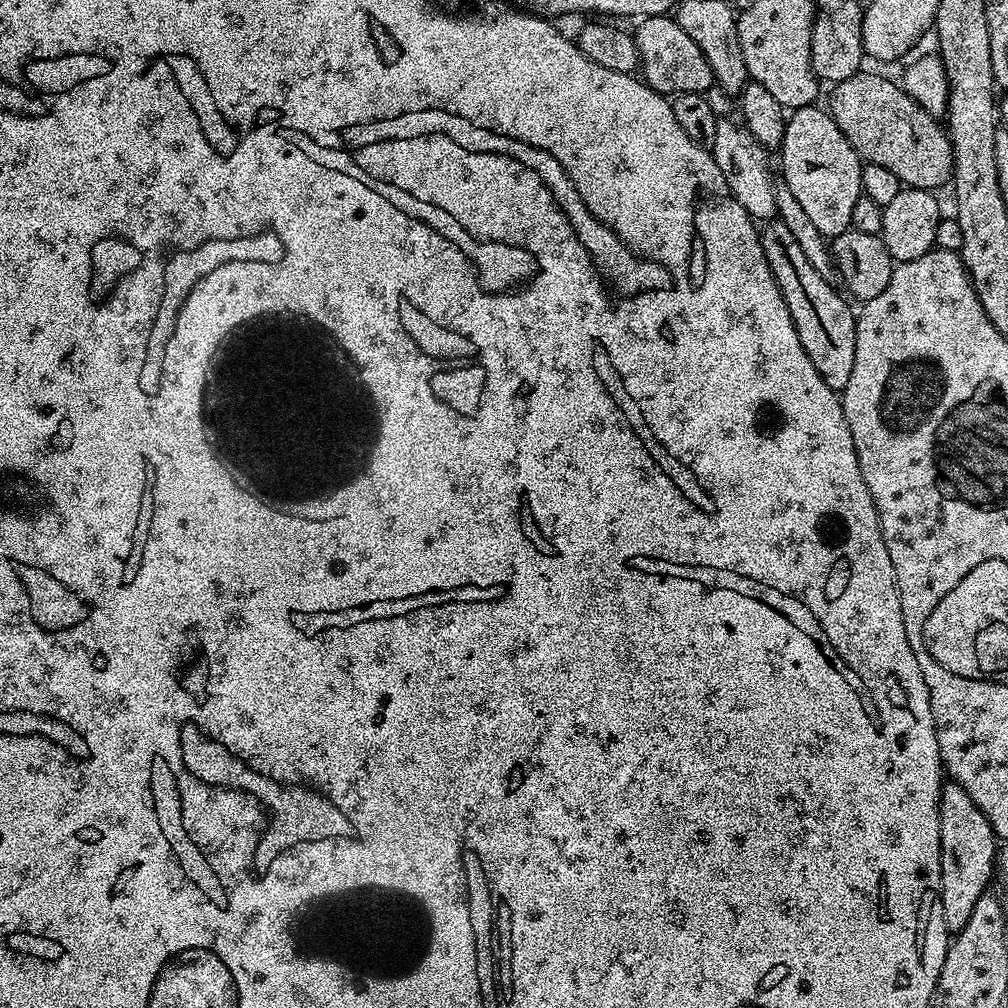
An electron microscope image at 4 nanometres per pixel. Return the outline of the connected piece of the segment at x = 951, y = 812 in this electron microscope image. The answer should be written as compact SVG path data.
M945 783L940 790L940 901L942 922L946 922L949 933L960 932L970 922L974 902L989 891L997 864L998 837L988 819L962 786Z

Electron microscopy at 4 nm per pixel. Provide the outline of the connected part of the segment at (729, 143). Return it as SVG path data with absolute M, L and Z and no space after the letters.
M717 119L710 151L718 162L718 170L722 170L722 178L726 178L726 186L732 191L732 197L748 211L753 221L777 219L776 184L768 173L768 160L764 157L767 156L766 149L748 133L743 123Z

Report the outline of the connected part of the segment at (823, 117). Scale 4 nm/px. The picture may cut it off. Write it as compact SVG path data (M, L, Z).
M809 106L795 109L787 117L784 125L784 137L778 149L780 155L780 168L784 171L782 182L798 198L802 210L806 210L810 222L818 226L820 235L831 238L849 231L852 228L852 215L854 214L854 202L862 195L860 186L860 169L862 161L860 155L853 150L850 142L842 134L842 130L827 111L824 112L820 106Z

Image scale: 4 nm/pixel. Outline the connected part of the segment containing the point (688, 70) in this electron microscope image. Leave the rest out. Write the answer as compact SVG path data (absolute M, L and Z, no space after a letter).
M671 15L645 16L634 28L634 37L638 46L638 58L640 59L639 71L642 79L648 87L656 92L665 94L679 94L682 92L707 93L713 87L710 62L706 62L706 56L702 50L698 50L698 42L688 37L678 26L678 22Z

